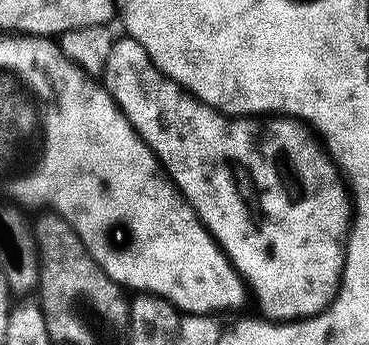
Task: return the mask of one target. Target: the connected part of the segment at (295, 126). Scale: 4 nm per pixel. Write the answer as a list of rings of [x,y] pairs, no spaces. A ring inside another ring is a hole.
[[[126,35],[120,36],[115,42],[113,51],[109,51],[109,59],[105,59],[105,67],[101,74],[101,84],[107,90],[107,94],[119,104],[119,110],[127,116],[139,138],[155,152],[155,158],[162,165],[164,173],[171,178],[183,194],[183,198],[191,204],[195,214],[203,220],[203,226],[209,230],[215,242],[223,248],[223,254],[231,260],[231,266],[243,278],[250,296],[253,301],[255,297],[260,311],[263,312],[260,314],[264,318],[276,323],[286,323],[305,317],[314,317],[334,301],[339,291],[339,283],[343,279],[345,246],[353,224],[353,197],[340,166],[332,160],[327,149],[321,144],[320,138],[304,122],[288,115],[267,115],[260,119],[255,115],[232,117],[226,113],[220,113],[218,109],[213,109],[210,105],[192,97],[176,81],[169,79],[156,67],[153,59],[149,59],[145,47],[141,47],[141,43],[137,43]]]

